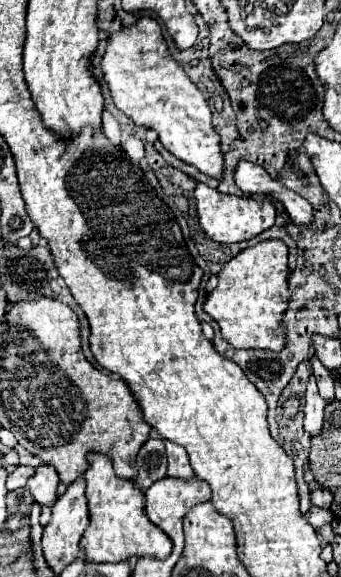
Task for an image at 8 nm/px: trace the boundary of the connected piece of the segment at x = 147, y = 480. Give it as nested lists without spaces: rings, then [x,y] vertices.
[[[153,437],[141,447],[141,451],[137,455],[137,467],[139,467],[139,475],[137,475],[135,483],[141,489],[149,489],[155,481],[159,481],[167,475],[167,457],[165,457],[163,439]]]

